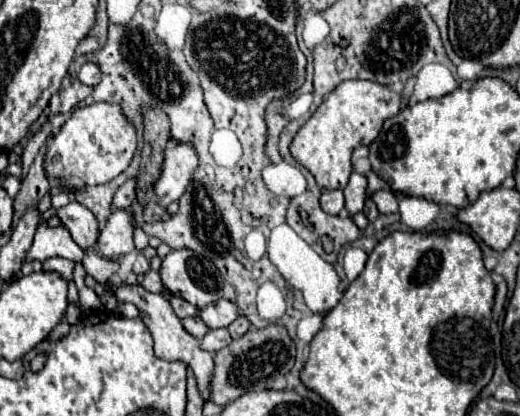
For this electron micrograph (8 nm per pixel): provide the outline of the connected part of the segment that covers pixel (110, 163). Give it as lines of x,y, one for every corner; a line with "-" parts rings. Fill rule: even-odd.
96,102
90,106
76,108
72,112
72,116
66,120
66,124
48,144
44,166
48,178
58,178
62,184
76,186
76,188
84,184
98,186
122,174
130,166
136,148
138,148
136,128
122,112
122,106
-
54,156
60,156
60,160
54,162

